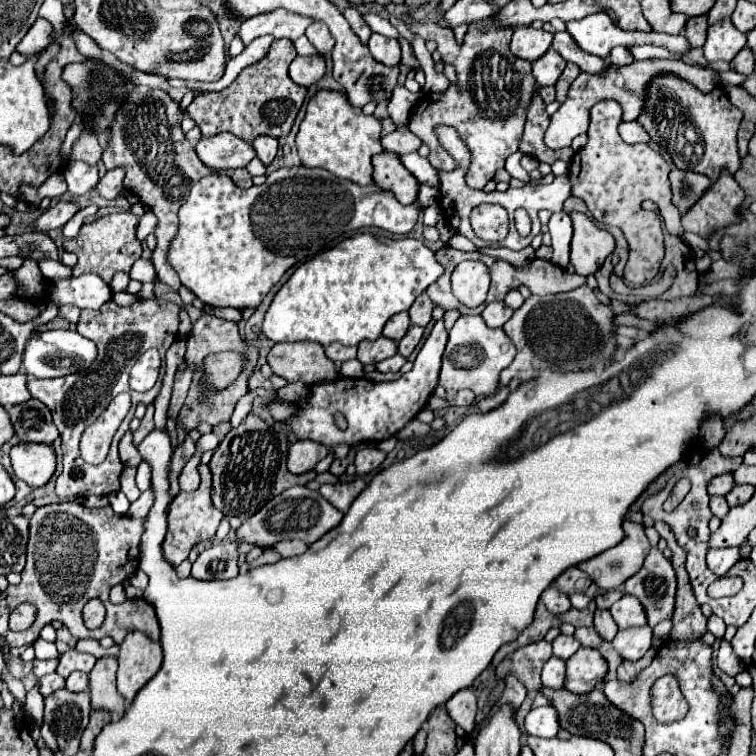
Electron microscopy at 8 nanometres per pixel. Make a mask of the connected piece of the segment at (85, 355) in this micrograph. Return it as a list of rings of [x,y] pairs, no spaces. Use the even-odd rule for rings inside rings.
[[[46,329],[42,333],[36,333],[30,337],[24,357],[22,357],[22,371],[38,377],[38,379],[50,379],[50,377],[62,377],[68,373],[78,373],[90,369],[94,363],[94,357],[98,355],[98,349],[94,341],[82,337],[76,331],[62,331],[62,329]]]

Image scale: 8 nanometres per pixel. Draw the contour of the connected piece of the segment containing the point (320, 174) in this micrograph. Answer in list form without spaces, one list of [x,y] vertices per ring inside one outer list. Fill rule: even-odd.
[[[302,165],[278,169],[268,175],[264,185],[254,185],[250,189],[240,189],[224,173],[212,173],[192,187],[178,211],[178,233],[170,241],[168,263],[180,275],[182,285],[206,305],[238,309],[258,307],[292,265],[312,259],[340,235],[362,227],[380,227],[390,233],[406,235],[416,225],[420,213],[422,205],[418,201],[402,205],[394,193],[384,191],[378,185],[360,187],[352,181],[334,177],[326,169],[308,169]]]

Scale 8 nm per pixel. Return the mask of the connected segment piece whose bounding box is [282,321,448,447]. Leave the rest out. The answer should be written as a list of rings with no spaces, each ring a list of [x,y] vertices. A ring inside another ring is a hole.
[[[438,321],[428,339],[424,341],[422,349],[418,351],[414,369],[410,373],[404,373],[396,381],[372,383],[368,379],[348,379],[348,377],[338,377],[334,381],[318,381],[318,385],[308,387],[306,397],[302,397],[296,403],[296,413],[290,419],[282,421],[282,425],[290,429],[298,441],[310,439],[326,447],[336,447],[342,443],[358,445],[364,441],[380,443],[384,439],[390,439],[426,407],[430,395],[434,393],[438,385],[438,373],[442,367],[446,339],[448,333],[444,329],[444,321]],[[336,411],[344,413],[348,429],[340,431],[332,423],[332,413]]]

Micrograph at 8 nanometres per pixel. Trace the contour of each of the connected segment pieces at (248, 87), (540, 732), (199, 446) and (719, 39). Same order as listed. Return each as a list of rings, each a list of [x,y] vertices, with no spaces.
[[[276,39],[268,55],[262,61],[242,69],[230,87],[218,93],[196,95],[188,107],[188,115],[196,121],[204,137],[214,137],[222,131],[230,131],[246,143],[252,143],[258,135],[272,135],[276,139],[286,137],[308,93],[306,87],[296,85],[288,77],[288,65],[294,57],[294,43],[290,39]]]
[[[552,705],[548,707],[536,707],[526,715],[524,723],[528,735],[536,737],[556,737],[560,723],[558,723],[558,713]]]
[[[214,433],[203,434],[196,442],[196,450],[205,452],[208,450],[215,450],[221,442],[221,438]]]
[[[724,19],[708,27],[708,39],[702,49],[704,57],[714,63],[732,61],[742,47],[746,47],[746,35],[740,33],[730,19]]]

